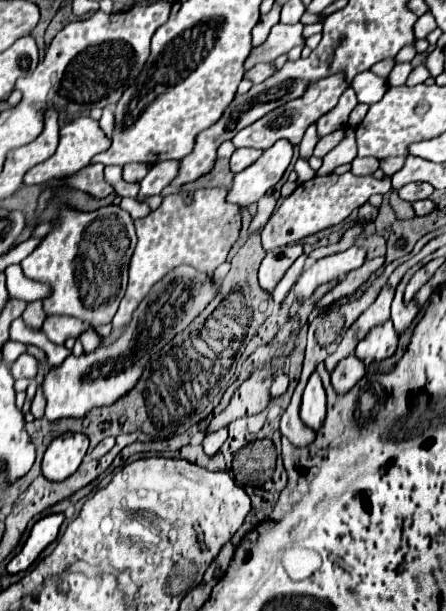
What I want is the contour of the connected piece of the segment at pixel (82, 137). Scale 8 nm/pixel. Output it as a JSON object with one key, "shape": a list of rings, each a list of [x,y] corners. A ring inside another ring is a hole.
{"shape":[[[77,117],[71,123],[61,127],[61,141],[59,141],[57,151],[47,161],[35,165],[33,169],[29,169],[29,173],[25,173],[25,185],[39,185],[39,183],[47,183],[55,177],[69,177],[69,175],[77,173],[81,167],[89,165],[97,153],[107,151],[109,143],[111,143],[111,139],[103,133],[103,129],[99,127],[99,121],[95,121],[91,117]]]}

